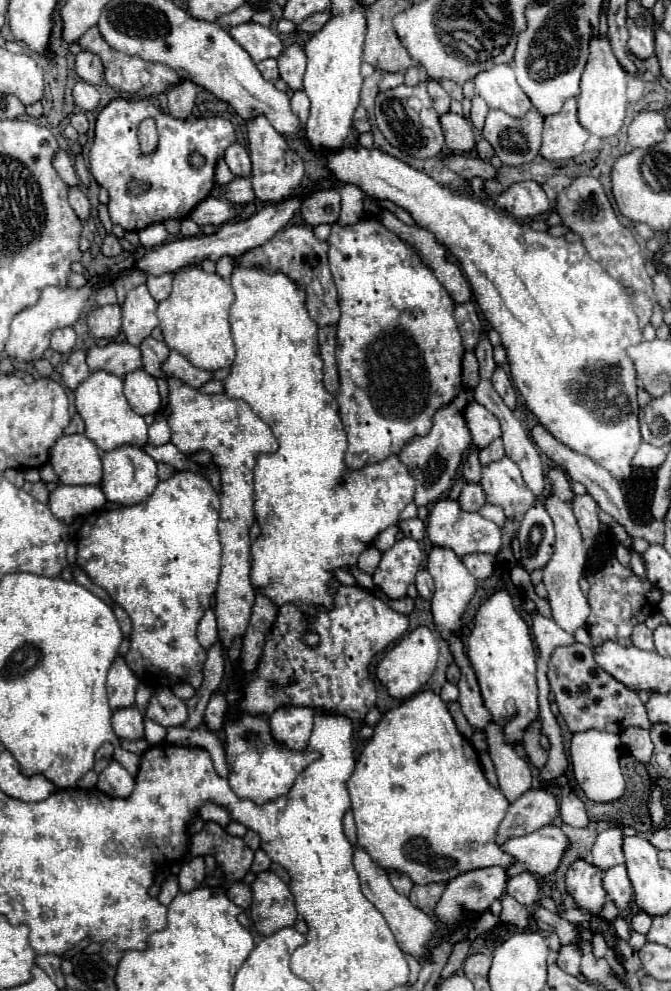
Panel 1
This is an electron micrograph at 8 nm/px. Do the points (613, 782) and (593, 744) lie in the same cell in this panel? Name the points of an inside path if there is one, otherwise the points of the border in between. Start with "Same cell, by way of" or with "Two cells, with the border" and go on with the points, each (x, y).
Same cell, by way of (598, 764)

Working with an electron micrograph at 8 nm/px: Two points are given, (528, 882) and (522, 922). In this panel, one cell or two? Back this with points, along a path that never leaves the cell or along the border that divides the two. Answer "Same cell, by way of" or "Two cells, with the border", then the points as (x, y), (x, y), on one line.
Two cells, with the border (506, 891), (507, 894), (509, 894), (509, 896), (512, 896), (517, 902), (520, 902), (520, 905), (525, 905), (526, 907), (531, 909)

